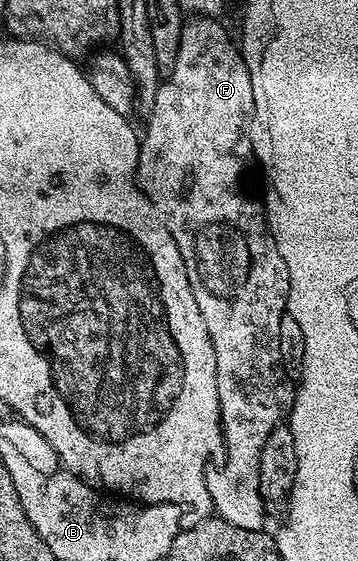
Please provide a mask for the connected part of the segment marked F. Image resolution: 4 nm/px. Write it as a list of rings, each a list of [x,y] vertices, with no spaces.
[[[190,16],[182,27],[182,41],[179,43],[178,58],[175,59],[175,69],[169,77],[164,78],[158,84],[155,103],[148,110],[149,122],[145,125],[145,133],[140,138],[141,150],[137,156],[137,172],[135,174],[136,184],[142,193],[148,197],[149,202],[157,210],[165,226],[169,228],[169,234],[175,239],[179,251],[185,260],[185,266],[189,272],[189,286],[195,295],[195,303],[199,303],[199,315],[203,315],[203,323],[207,323],[207,335],[211,335],[211,347],[215,347],[215,367],[217,368],[217,386],[219,387],[219,411],[221,412],[221,440],[223,442],[223,454],[225,462],[221,465],[218,473],[210,472],[207,476],[207,491],[213,500],[213,513],[222,517],[227,523],[244,529],[266,528],[267,514],[265,504],[259,495],[259,451],[263,451],[263,443],[267,443],[267,435],[275,431],[275,427],[286,420],[287,414],[293,407],[295,396],[294,386],[287,376],[281,356],[279,355],[279,319],[287,315],[289,304],[289,272],[287,263],[283,263],[283,255],[279,255],[279,247],[275,247],[275,239],[269,230],[269,224],[265,221],[265,206],[260,200],[245,194],[245,185],[241,182],[241,176],[245,173],[245,164],[251,161],[253,144],[249,138],[249,123],[253,120],[253,108],[255,99],[251,91],[251,75],[247,71],[247,63],[242,57],[240,48],[229,38],[227,30],[221,26],[220,20],[211,17]]]

